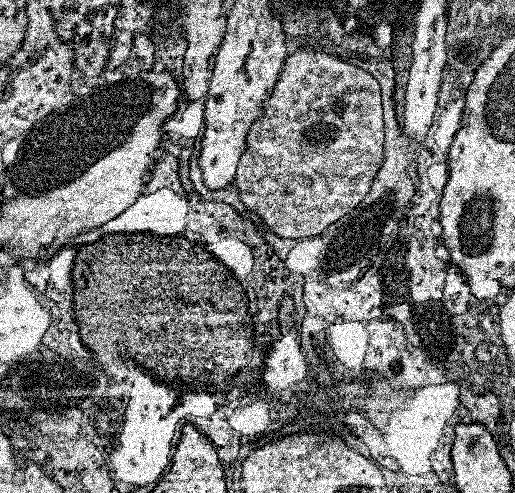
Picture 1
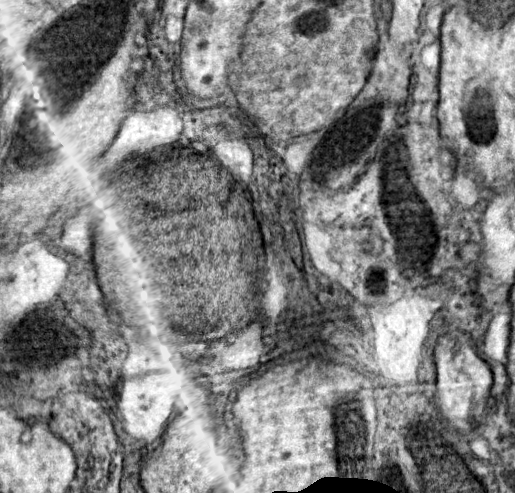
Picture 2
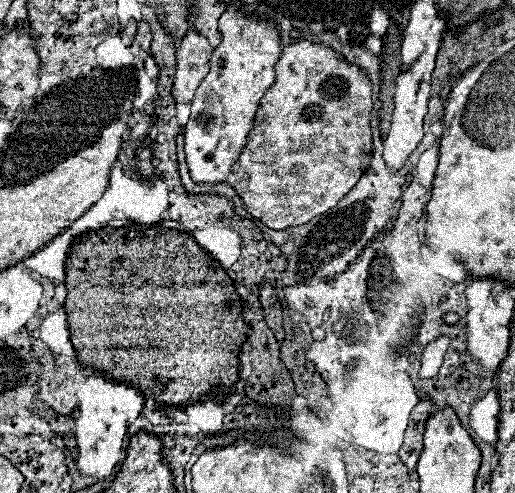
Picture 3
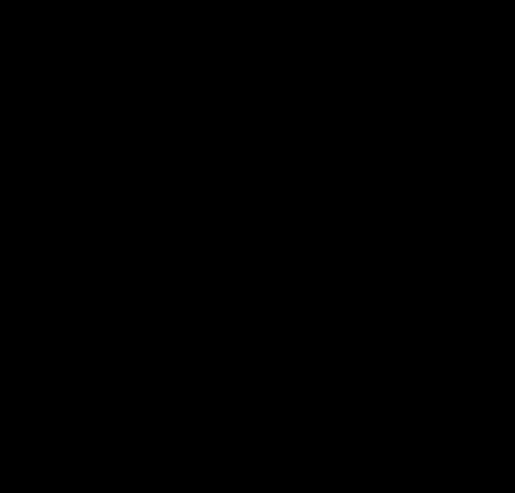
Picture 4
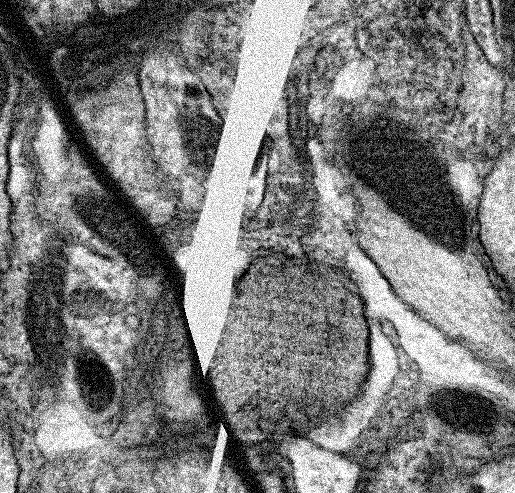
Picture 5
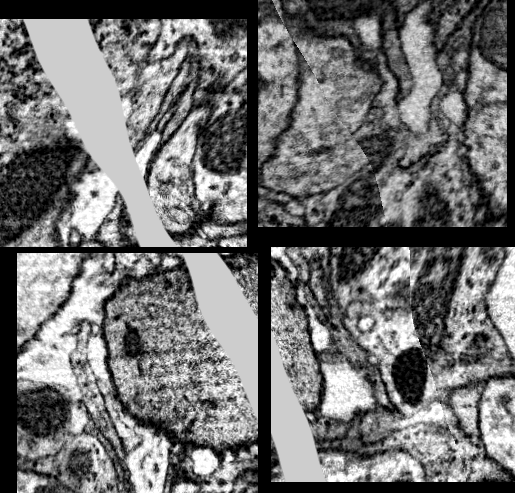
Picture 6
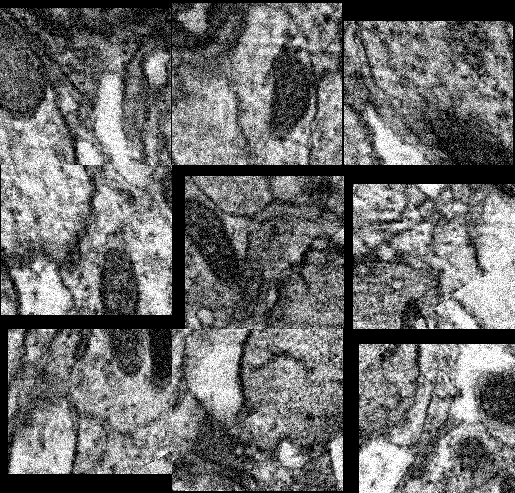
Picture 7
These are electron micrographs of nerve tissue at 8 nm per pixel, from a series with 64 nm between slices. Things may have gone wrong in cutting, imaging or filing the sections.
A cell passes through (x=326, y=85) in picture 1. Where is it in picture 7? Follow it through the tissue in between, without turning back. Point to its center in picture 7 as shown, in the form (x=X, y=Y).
(x=205, y=141)

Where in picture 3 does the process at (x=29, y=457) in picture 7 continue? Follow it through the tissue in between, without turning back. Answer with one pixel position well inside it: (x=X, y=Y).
(x=447, y=471)

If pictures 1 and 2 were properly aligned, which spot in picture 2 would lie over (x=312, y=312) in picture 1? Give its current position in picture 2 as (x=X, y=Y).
(x=311, y=213)

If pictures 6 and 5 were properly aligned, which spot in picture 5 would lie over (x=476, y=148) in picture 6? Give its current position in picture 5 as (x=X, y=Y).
(x=2, y=232)

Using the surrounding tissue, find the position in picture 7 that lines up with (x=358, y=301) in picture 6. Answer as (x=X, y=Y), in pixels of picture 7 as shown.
(x=213, y=295)

